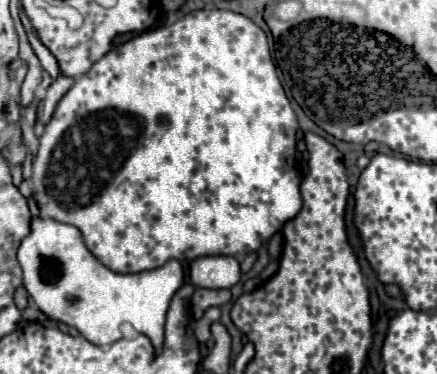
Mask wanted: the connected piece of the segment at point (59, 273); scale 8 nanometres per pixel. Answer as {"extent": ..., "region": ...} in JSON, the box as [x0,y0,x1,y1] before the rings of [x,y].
{"extent":[18,219,184,353],"region":[[[32,219],[32,231],[22,239],[22,245],[18,249],[18,263],[24,271],[24,287],[38,305],[38,309],[52,321],[66,323],[70,327],[76,327],[82,337],[86,337],[94,345],[110,345],[118,339],[122,339],[120,327],[124,323],[130,323],[138,333],[150,337],[154,349],[160,353],[164,345],[164,321],[168,305],[174,297],[174,293],[180,289],[184,281],[184,269],[180,261],[168,261],[166,265],[142,271],[134,275],[120,275],[112,273],[108,267],[104,267],[84,245],[82,235],[76,227],[66,223],[56,223],[54,219]]]}

